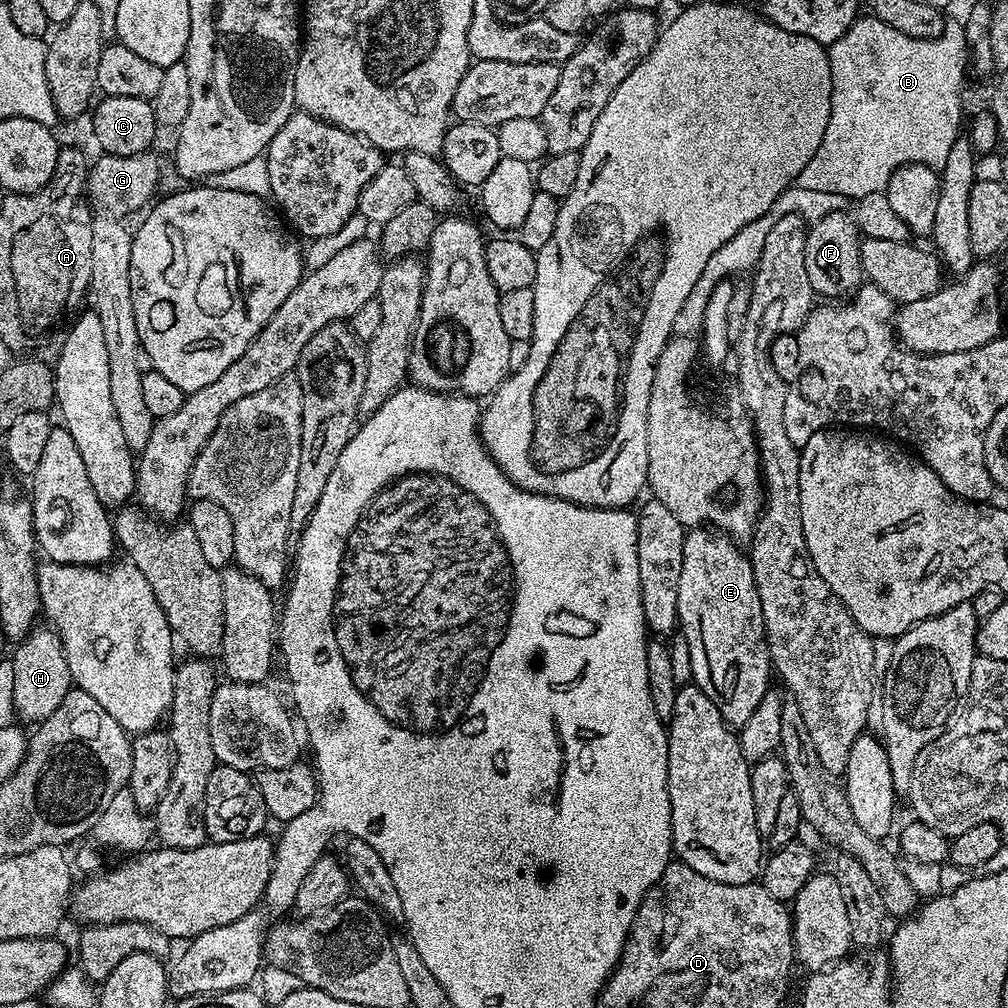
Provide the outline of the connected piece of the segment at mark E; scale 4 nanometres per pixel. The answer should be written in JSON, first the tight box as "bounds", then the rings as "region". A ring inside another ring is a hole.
{"bounds":[678,526,770,726],"region":[[[704,526],[685,531],[682,578],[678,578],[678,632],[686,638],[686,646],[690,648],[691,683],[701,688],[706,698],[718,706],[722,718],[730,726],[744,724],[770,690],[768,640],[764,637],[762,602],[758,602],[752,561],[735,547],[739,548],[729,537]]]}

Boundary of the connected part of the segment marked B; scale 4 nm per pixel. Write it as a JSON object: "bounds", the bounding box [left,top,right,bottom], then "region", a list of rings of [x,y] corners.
{"bounds":[673,14,970,333],"region":[[[864,14],[852,23],[842,38],[838,38],[838,42],[827,45],[827,50],[832,97],[830,122],[826,122],[822,146],[818,146],[814,158],[806,162],[799,186],[786,189],[777,200],[774,211],[762,214],[762,218],[754,222],[746,222],[746,226],[742,226],[732,238],[722,242],[714,254],[710,254],[706,268],[698,274],[698,282],[694,282],[690,294],[686,294],[686,302],[682,302],[682,310],[678,310],[674,318],[673,333],[695,333],[701,327],[703,311],[714,286],[723,279],[735,277],[735,272],[747,273],[755,269],[760,261],[762,246],[766,246],[766,234],[770,234],[770,226],[774,226],[777,216],[796,212],[805,221],[811,222],[831,212],[841,211],[845,205],[840,196],[849,196],[849,201],[855,202],[866,194],[884,192],[890,176],[904,164],[925,164],[940,170],[949,157],[950,148],[962,136],[960,95],[964,92],[964,70],[970,66],[970,49],[968,39],[964,37],[963,23],[945,23],[940,35],[932,40],[923,40],[907,36],[902,30],[894,30],[894,26],[886,26],[886,22],[874,15]]]}

